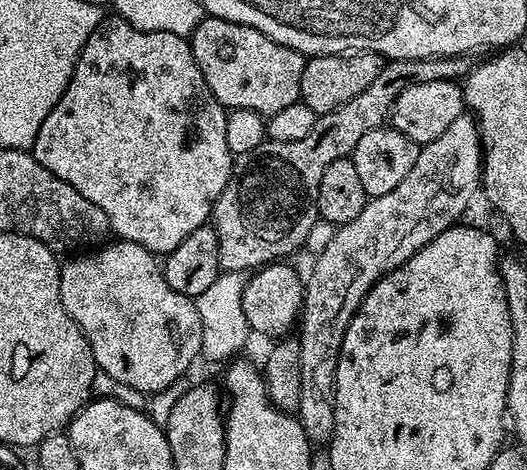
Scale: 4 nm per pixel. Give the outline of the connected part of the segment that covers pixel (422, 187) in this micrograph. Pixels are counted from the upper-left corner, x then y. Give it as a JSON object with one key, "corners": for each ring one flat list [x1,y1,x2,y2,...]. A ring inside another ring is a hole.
{"corners":[[463,113,459,117,455,117,455,121,451,121,451,126,443,133,439,133,439,137,435,137,435,141,424,144,418,150,415,157,415,165,411,165,411,173,407,173,407,177,403,177,403,181,399,181,399,185,395,185,395,189,391,189,391,193,383,193,382,195,372,196,366,202,363,213,359,213,359,217,355,217,351,221,340,224,336,228,337,231,325,243,325,248,317,255,317,260,313,263,313,272,310,273,309,279,304,280,305,299,301,302,301,314,299,316,299,366,300,366,300,388,299,388,299,405,296,409,296,416,303,425,303,433,309,438,310,444,321,445,328,444,333,438,333,430,335,429,335,373,337,372,337,362,339,361,339,349,343,345,343,337,347,333,347,325,351,325,353,314,359,309,359,305,363,301,363,297,367,297,367,293,376,283,378,283,388,271,393,271,399,265,403,265,415,253,419,253,419,249,423,249,435,237,439,237,439,233,443,233,448,227,454,226,458,222,457,219,469,207,469,202,473,199,473,194,482,190,481,185,481,169,483,166,483,148,481,145,481,129,478,126,476,118,472,114]]}

